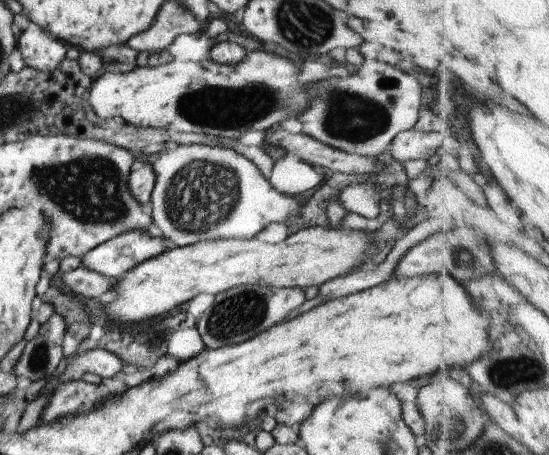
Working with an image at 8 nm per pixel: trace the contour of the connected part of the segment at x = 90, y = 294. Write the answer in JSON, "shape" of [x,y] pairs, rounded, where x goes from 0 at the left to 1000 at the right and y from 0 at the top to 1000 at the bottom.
{"shape":[[[148,585],[129,598],[106,600],[102,607],[124,633],[126,648],[171,659],[189,655],[209,624],[208,611],[184,607]]]}

